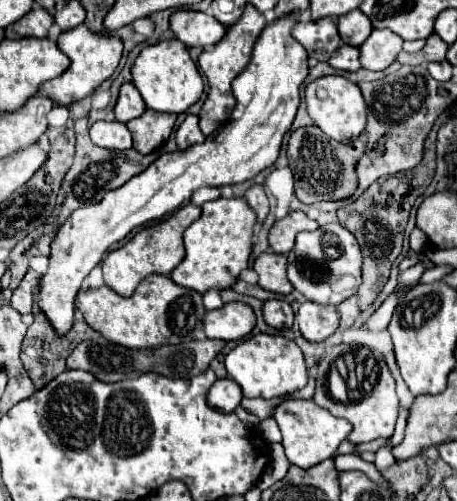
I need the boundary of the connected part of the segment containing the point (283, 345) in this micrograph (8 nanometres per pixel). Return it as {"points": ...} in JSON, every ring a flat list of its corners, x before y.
{"points":[[251,336,225,356,225,366,229,376,241,386,243,396,247,398,277,398,281,394,301,390,307,384,307,366,303,360,303,352,293,340,285,336]]}

